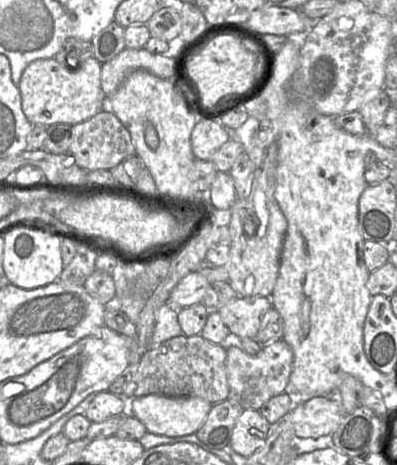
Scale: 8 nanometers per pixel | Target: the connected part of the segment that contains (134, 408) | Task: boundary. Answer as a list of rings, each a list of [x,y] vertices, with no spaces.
[[[150,394],[128,401],[128,412],[139,419],[147,431],[157,435],[179,437],[195,434],[206,420],[213,404],[196,396],[170,397]]]

